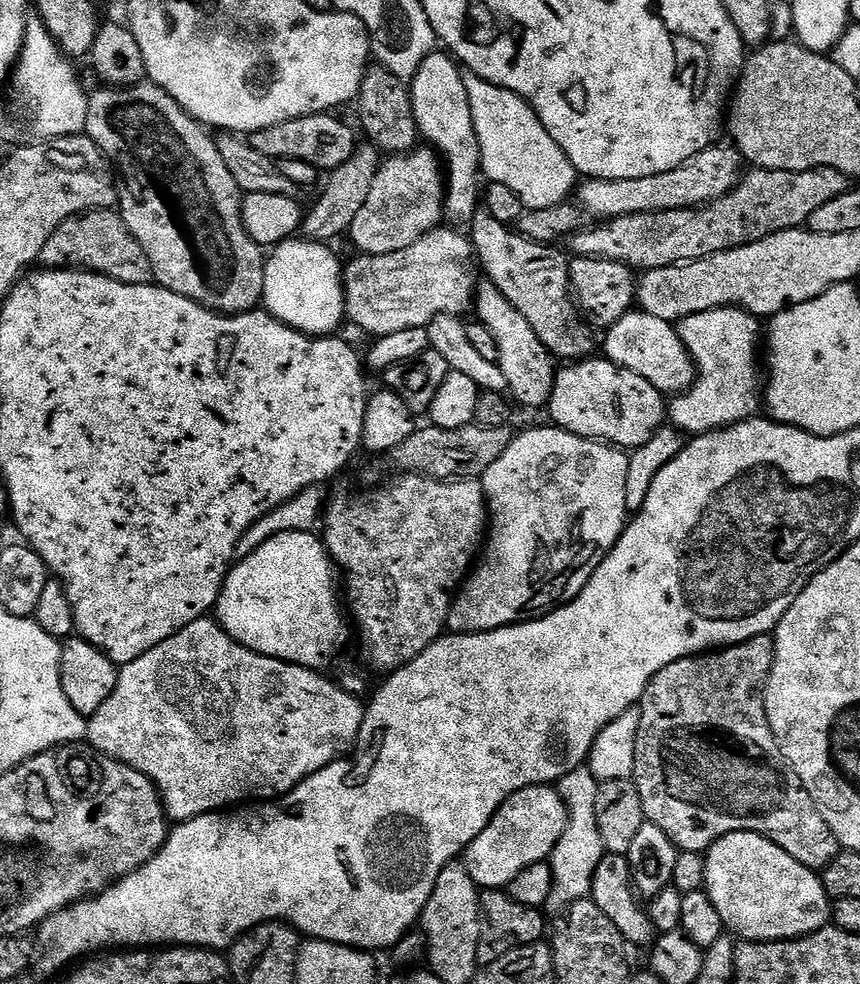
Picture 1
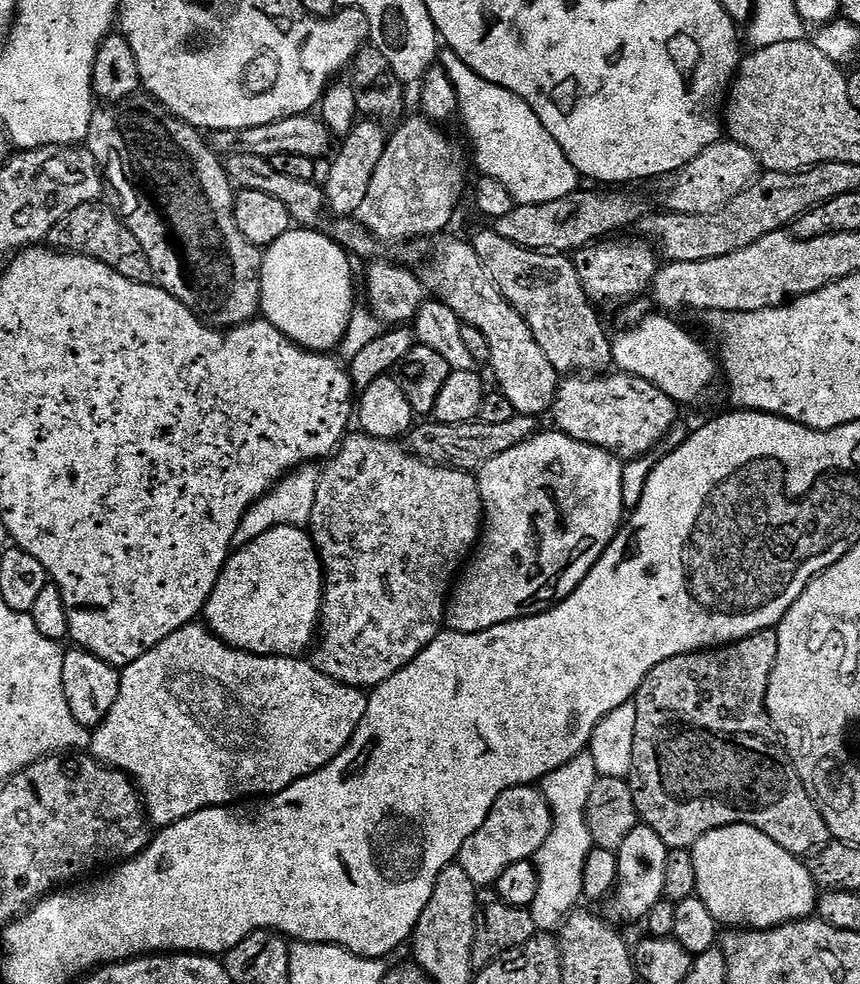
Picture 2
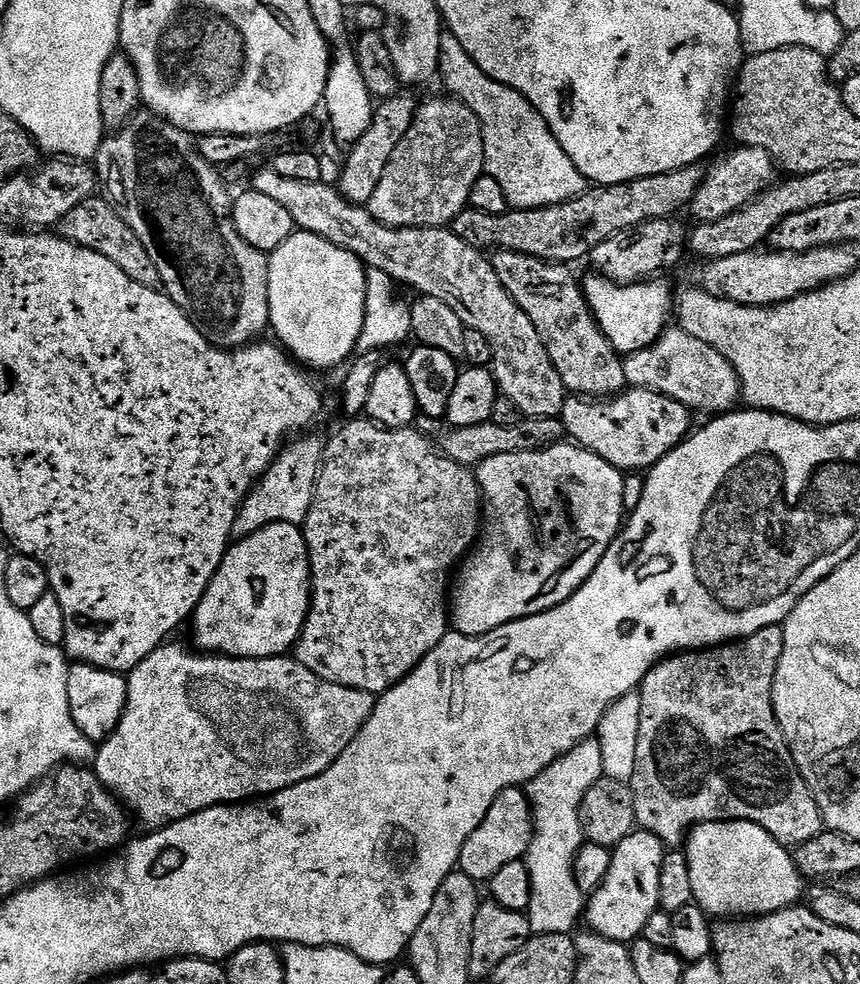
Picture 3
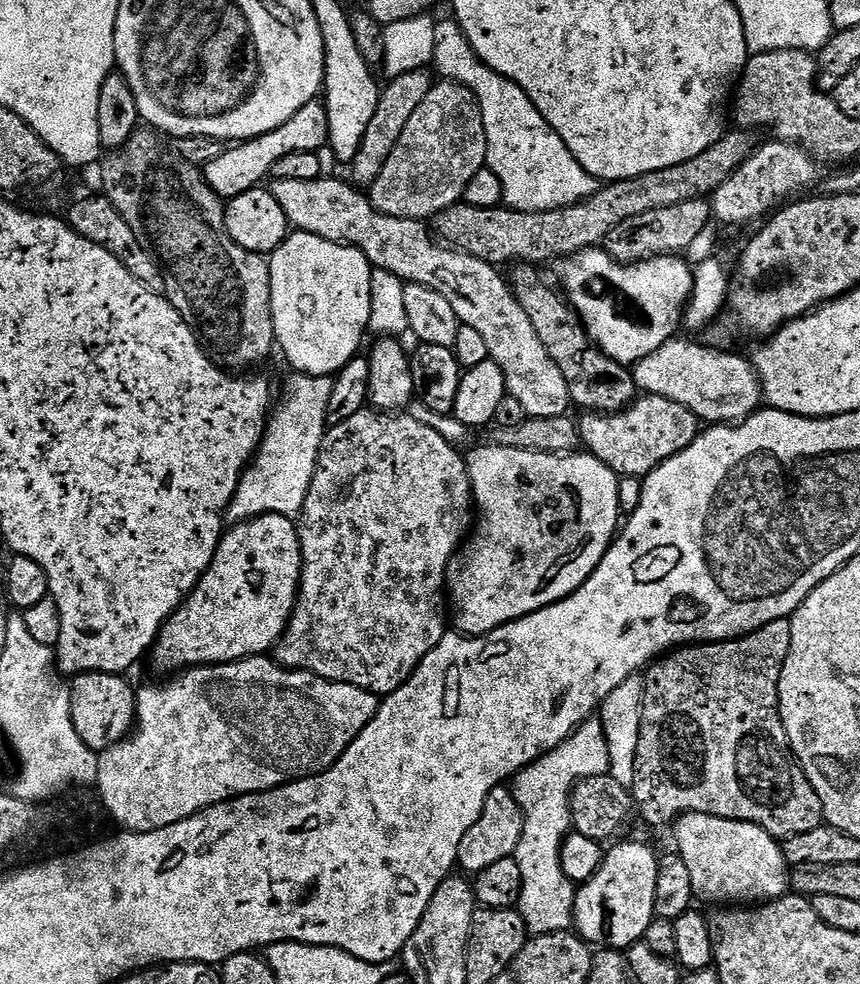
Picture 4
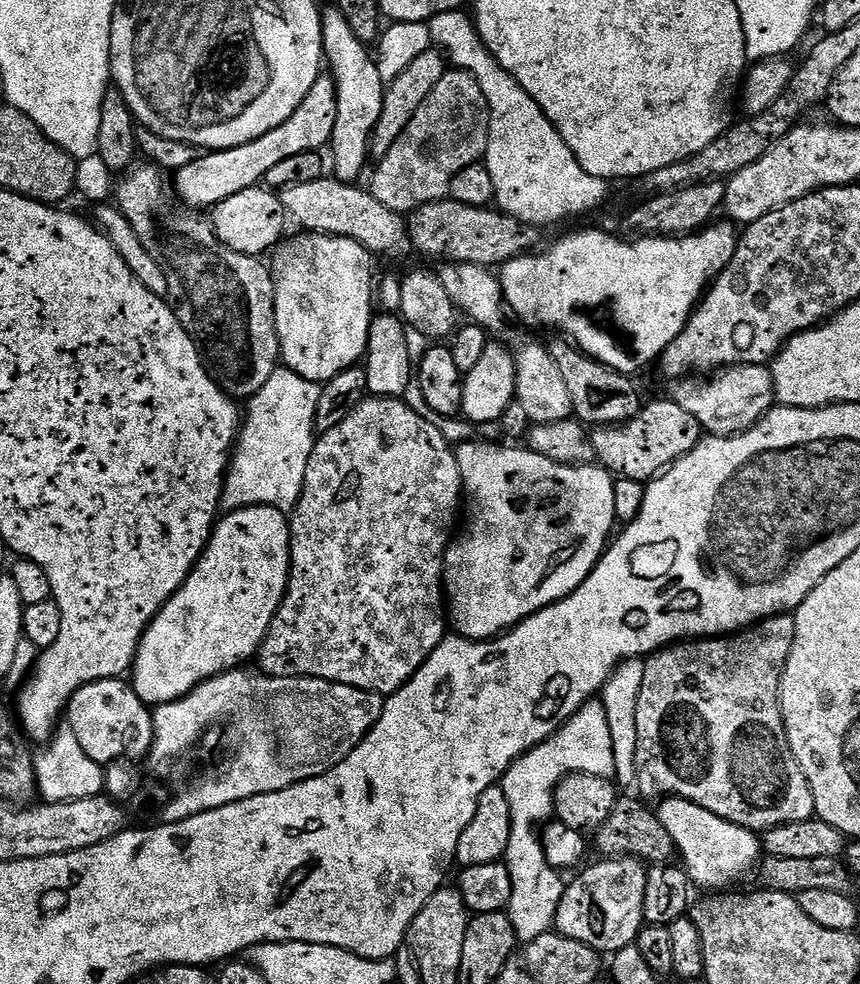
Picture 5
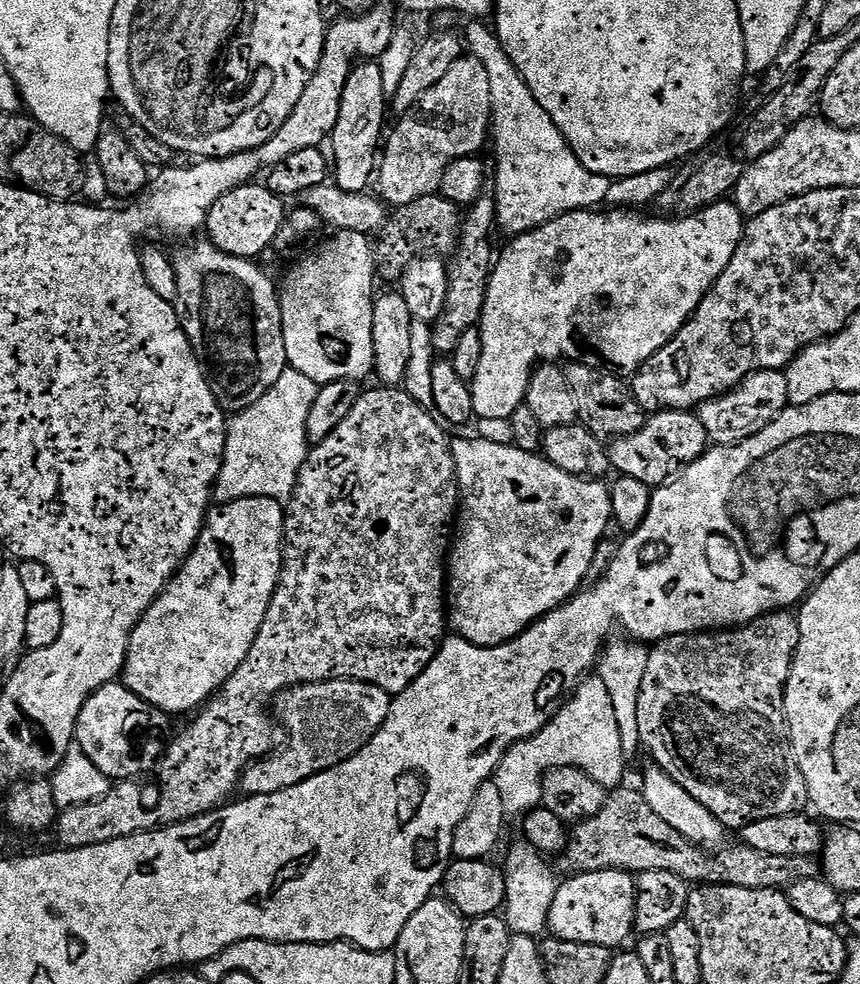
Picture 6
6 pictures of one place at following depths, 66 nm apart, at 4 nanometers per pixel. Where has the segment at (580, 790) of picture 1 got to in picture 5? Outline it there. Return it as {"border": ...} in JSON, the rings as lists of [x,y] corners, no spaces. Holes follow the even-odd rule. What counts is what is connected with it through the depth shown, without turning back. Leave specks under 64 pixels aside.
{"border":[[[603,699],[588,700],[554,735],[546,738],[546,742],[534,746],[529,752],[524,752],[519,756],[506,770],[506,774],[498,785],[506,794],[506,802],[510,802],[512,822],[510,842],[502,857],[503,863],[507,864],[510,870],[512,883],[512,893],[506,911],[516,931],[516,939],[520,942],[527,942],[553,931],[558,908],[562,902],[566,884],[563,879],[560,881],[561,873],[552,868],[550,862],[546,860],[544,841],[538,829],[553,819],[556,788],[569,772],[589,772],[595,776],[614,773],[614,741],[610,738],[610,722],[606,720],[606,706]]]}

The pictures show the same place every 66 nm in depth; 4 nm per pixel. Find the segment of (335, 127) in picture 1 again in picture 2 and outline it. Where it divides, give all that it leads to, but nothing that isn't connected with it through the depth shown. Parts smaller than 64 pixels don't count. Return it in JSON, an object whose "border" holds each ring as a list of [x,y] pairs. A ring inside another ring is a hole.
{"border":[[[312,114],[291,116],[265,126],[246,127],[242,130],[214,131],[207,135],[208,144],[216,155],[227,158],[238,154],[249,154],[264,159],[272,159],[279,154],[299,154],[317,162],[331,157],[334,152],[334,137],[324,121]]]}

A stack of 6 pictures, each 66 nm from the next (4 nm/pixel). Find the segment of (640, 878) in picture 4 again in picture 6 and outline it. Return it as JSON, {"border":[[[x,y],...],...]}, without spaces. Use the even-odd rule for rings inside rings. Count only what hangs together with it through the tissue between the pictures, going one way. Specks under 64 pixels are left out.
{"border":[[[602,870],[601,872],[581,872],[569,875],[569,880],[557,887],[554,900],[550,906],[547,931],[557,940],[566,942],[586,942],[587,944],[601,944],[616,950],[628,935],[633,935],[636,919],[636,881],[633,873],[618,870]]]}

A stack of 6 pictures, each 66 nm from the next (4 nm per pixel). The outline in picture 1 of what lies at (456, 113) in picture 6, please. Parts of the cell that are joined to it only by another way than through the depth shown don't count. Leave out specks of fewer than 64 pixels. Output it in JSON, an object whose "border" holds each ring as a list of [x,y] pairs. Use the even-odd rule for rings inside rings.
{"border":[[[417,146],[410,152],[389,155],[381,163],[374,186],[370,186],[366,202],[352,223],[350,237],[355,251],[365,256],[381,256],[414,246],[418,238],[441,227],[445,219],[445,191],[446,172],[431,147]]]}

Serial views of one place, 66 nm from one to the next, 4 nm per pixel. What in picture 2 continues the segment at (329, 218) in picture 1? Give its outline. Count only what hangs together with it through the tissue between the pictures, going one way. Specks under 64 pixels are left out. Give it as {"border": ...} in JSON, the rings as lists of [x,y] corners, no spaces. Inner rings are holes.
{"border":[[[364,118],[352,129],[349,136],[343,137],[344,144],[335,149],[331,157],[332,165],[328,168],[328,177],[322,180],[326,208],[336,218],[355,217],[358,206],[366,199],[370,190],[370,181],[374,178],[374,170],[381,160],[390,139],[389,133],[384,133],[385,125],[371,118]]]}

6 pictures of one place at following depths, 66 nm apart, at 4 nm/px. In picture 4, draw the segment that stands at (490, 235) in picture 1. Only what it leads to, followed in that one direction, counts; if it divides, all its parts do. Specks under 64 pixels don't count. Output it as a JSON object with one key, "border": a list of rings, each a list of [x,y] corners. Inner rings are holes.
{"border":[[[520,264],[513,267],[511,272],[510,287],[516,293],[516,300],[522,310],[526,310],[530,317],[530,322],[534,322],[534,330],[538,330],[538,338],[542,338],[542,346],[546,346],[558,370],[562,370],[569,401],[575,407],[577,404],[584,412],[623,412],[638,396],[632,368],[614,362],[614,358],[592,343],[584,323],[572,311],[563,291],[540,273],[543,271],[534,270],[531,264]]]}

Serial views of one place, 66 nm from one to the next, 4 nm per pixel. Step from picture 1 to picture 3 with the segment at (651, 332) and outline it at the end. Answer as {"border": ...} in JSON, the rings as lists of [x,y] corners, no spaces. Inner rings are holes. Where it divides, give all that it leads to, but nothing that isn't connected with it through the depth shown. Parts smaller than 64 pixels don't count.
{"border":[[[679,326],[669,327],[645,348],[627,353],[623,361],[631,387],[666,394],[666,398],[682,402],[693,413],[723,414],[741,403],[740,379],[734,366],[714,346],[706,346],[702,338],[690,338]]]}

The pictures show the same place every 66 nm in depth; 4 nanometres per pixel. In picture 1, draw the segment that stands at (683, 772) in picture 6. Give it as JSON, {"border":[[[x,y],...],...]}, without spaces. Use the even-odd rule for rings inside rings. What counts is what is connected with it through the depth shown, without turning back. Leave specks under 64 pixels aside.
{"border":[[[771,635],[755,636],[745,644],[733,644],[719,650],[709,650],[703,654],[684,656],[678,662],[670,662],[670,666],[658,670],[658,674],[654,674],[654,678],[646,686],[638,705],[640,721],[638,722],[638,742],[634,750],[632,780],[642,798],[645,821],[658,826],[658,830],[662,830],[662,834],[666,834],[666,838],[670,838],[672,845],[679,851],[707,853],[712,843],[726,834],[753,832],[766,837],[782,850],[786,850],[786,854],[790,854],[790,858],[794,858],[794,862],[802,862],[802,866],[811,868],[813,872],[820,874],[823,873],[826,866],[830,866],[830,862],[834,862],[834,858],[840,855],[842,849],[838,838],[834,838],[830,826],[826,826],[826,818],[822,818],[822,814],[818,814],[818,806],[814,806],[810,794],[788,767],[787,760],[780,752],[776,735],[770,730],[770,722],[766,718],[764,685],[767,684],[768,675],[772,669],[775,645],[775,639]]]}

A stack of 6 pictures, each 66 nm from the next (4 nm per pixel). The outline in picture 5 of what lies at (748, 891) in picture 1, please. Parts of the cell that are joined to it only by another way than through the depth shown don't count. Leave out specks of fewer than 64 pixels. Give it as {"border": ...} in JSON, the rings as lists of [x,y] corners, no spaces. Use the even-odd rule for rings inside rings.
{"border":[[[670,796],[659,801],[658,815],[662,826],[674,838],[676,851],[682,861],[682,867],[693,885],[704,890],[728,890],[735,880],[747,874],[748,868],[755,869],[762,856],[762,840],[749,828],[726,822],[718,814],[710,814],[702,806],[684,800],[680,796]]]}

